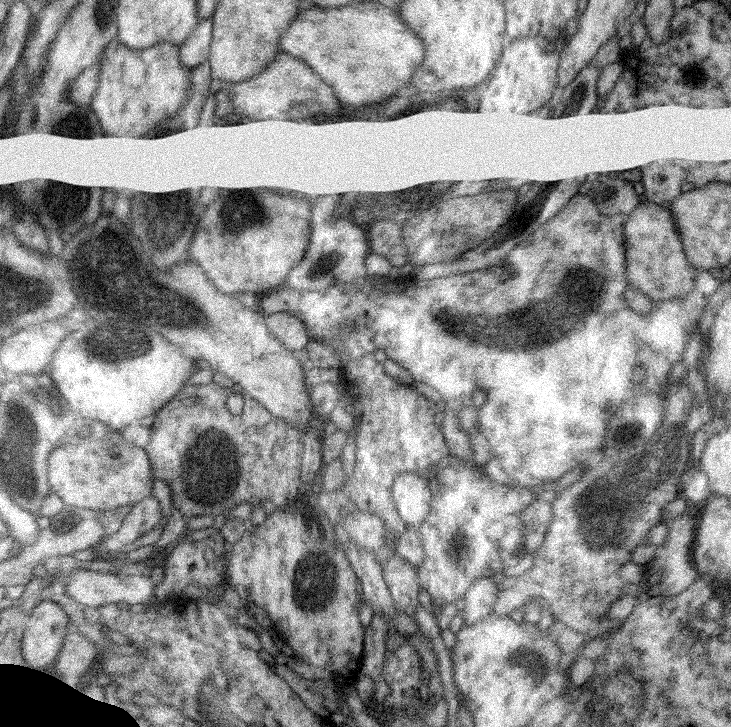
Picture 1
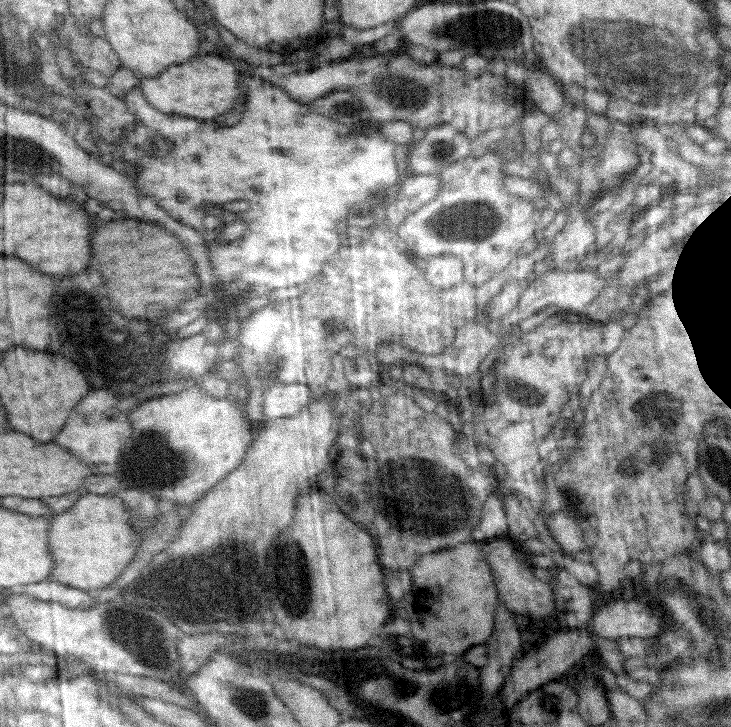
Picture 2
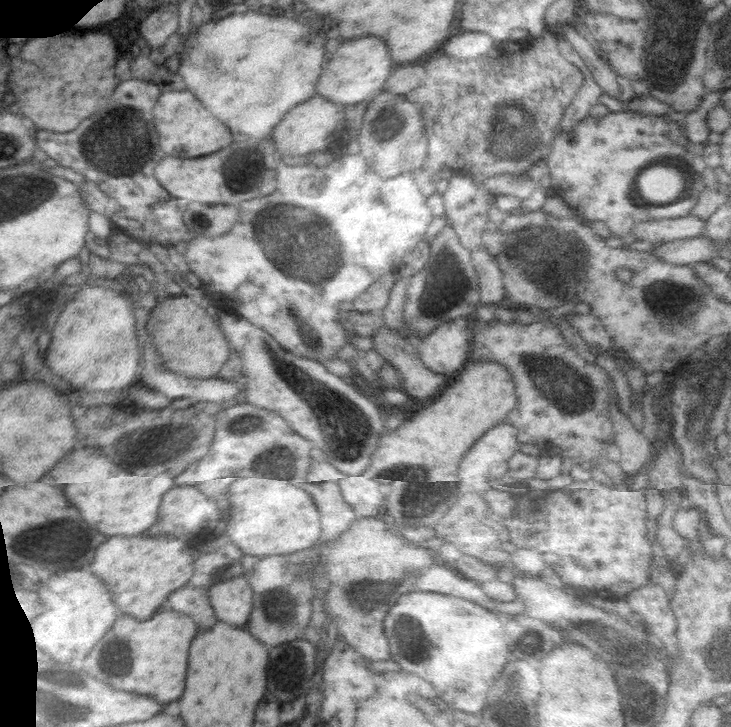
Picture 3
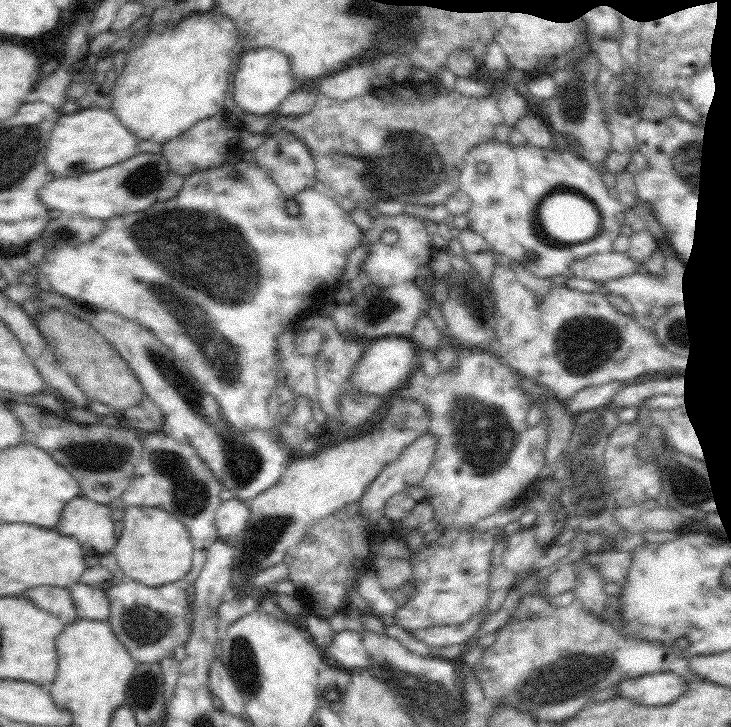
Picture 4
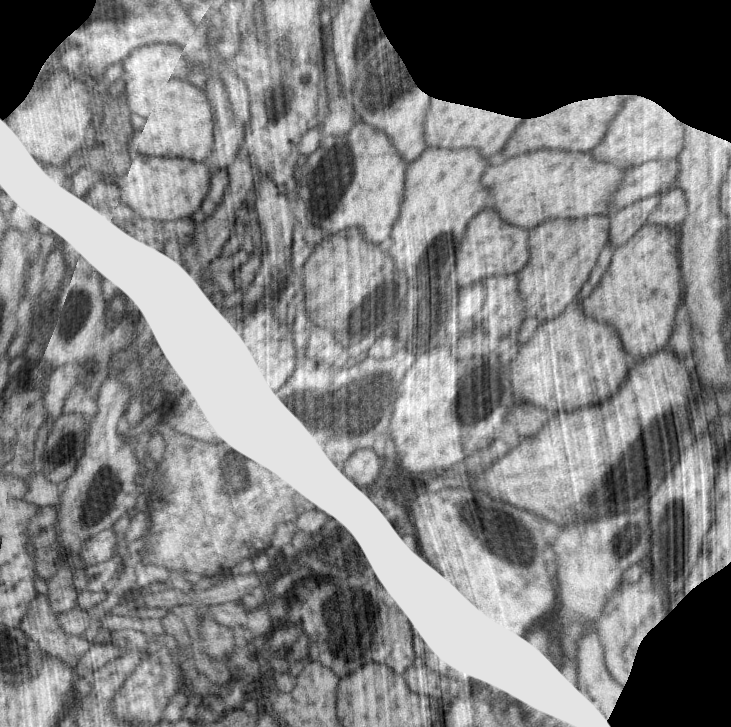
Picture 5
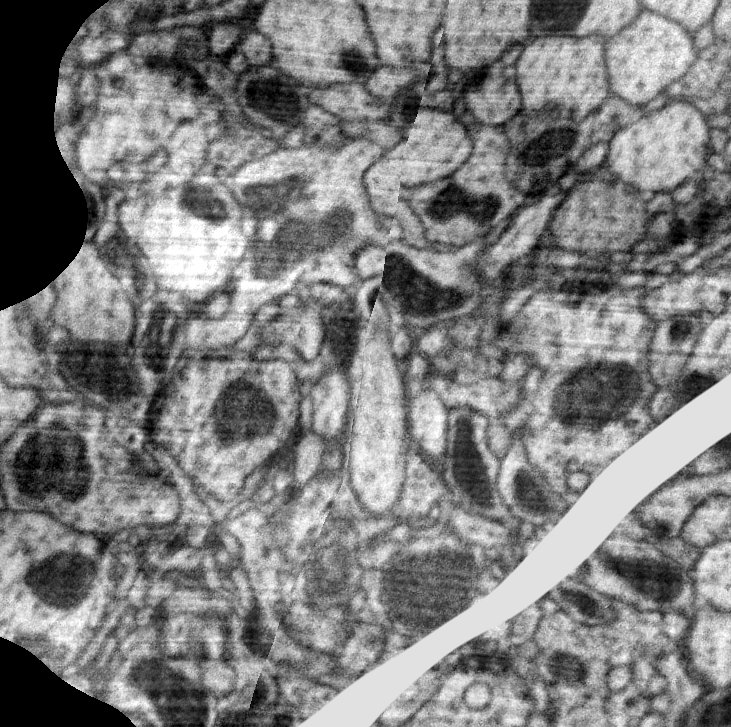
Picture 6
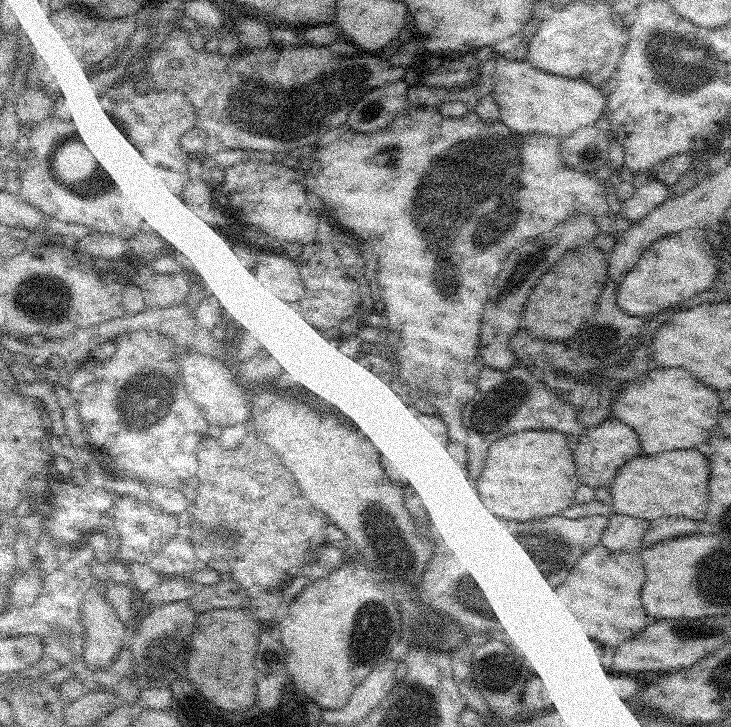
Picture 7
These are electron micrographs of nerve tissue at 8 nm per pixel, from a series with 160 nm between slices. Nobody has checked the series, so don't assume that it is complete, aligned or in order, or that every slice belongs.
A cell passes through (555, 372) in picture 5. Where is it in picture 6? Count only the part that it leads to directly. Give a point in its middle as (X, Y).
(317, 31)

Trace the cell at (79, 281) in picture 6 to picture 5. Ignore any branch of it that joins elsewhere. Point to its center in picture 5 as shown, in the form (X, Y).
(378, 704)

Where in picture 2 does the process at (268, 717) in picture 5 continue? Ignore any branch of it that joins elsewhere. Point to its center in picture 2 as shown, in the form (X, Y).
(564, 529)

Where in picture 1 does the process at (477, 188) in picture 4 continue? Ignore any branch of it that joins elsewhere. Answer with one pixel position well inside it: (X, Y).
(506, 673)

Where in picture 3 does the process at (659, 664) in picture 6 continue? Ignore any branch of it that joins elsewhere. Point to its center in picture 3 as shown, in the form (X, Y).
(518, 4)

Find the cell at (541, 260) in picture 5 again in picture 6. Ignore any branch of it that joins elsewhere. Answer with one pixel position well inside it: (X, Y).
(480, 22)

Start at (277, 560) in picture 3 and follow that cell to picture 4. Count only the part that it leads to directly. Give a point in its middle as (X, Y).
(148, 623)

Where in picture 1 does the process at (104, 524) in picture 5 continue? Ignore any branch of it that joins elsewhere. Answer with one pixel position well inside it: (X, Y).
(471, 531)

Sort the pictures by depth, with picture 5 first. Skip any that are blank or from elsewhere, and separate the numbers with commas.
5, 2, 1, 7, 4, 3, 6

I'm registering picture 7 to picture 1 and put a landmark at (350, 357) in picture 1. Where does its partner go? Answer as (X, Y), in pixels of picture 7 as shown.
(396, 361)

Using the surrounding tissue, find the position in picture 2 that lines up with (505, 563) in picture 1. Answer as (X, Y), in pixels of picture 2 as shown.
(489, 169)

